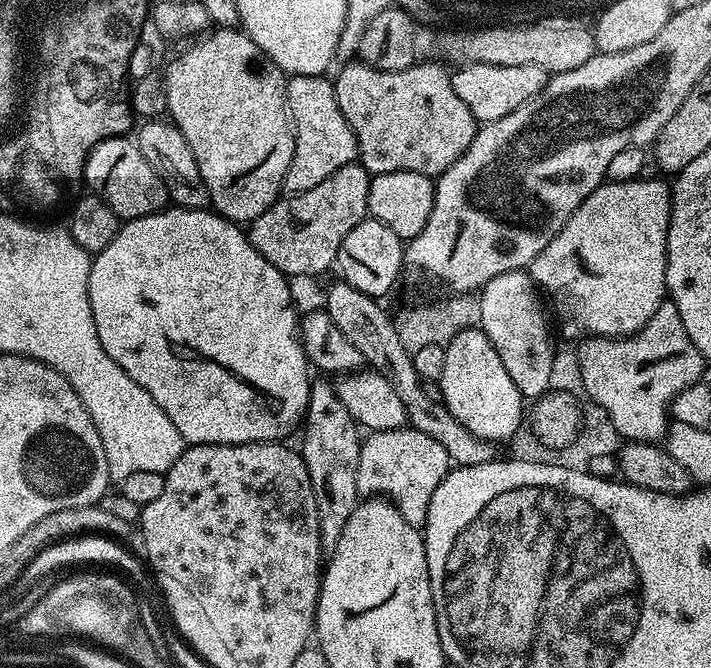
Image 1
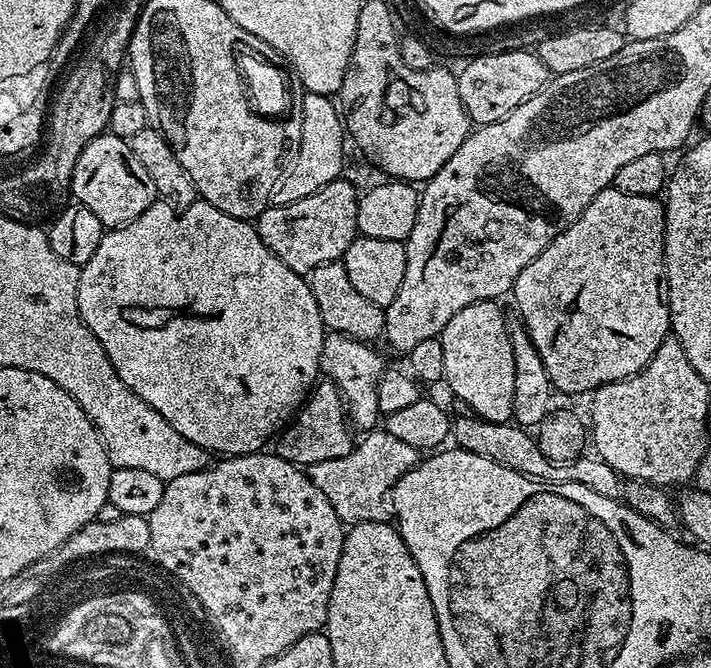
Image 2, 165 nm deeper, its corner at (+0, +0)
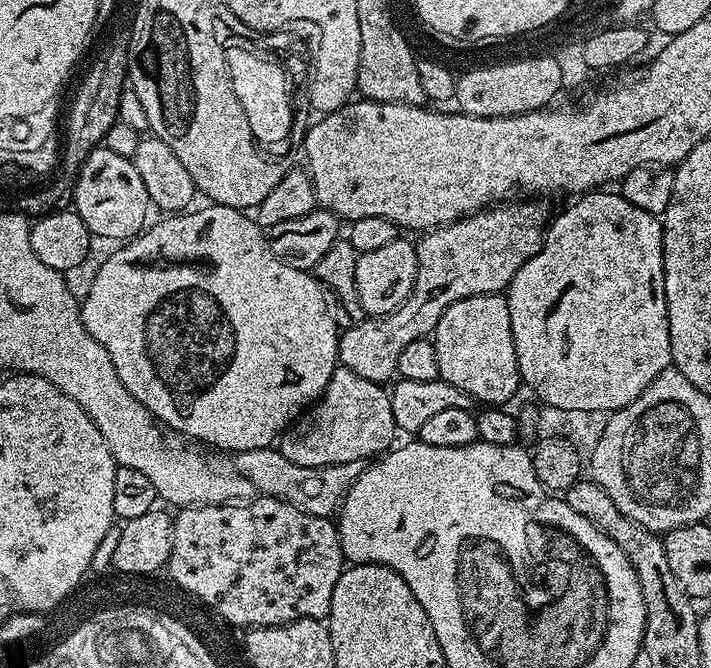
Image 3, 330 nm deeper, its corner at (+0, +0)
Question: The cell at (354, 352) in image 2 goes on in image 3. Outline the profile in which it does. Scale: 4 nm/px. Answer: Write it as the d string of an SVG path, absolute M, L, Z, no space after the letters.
M504 202L499 206L482 208L471 216L464 216L449 224L441 224L440 227L423 233L415 241L418 270L411 294L393 312L388 312L385 316L368 316L363 320L349 323L347 325L349 328L340 332L339 363L370 382L387 385L397 375L396 367L403 348L409 342L431 337L438 326L438 318L442 318L442 314L446 314L446 310L454 306L454 302L471 296L503 293L514 278L514 274L518 274L520 267L544 243L546 225L550 220L550 216L544 213L542 205L532 204L540 202L516 203L520 202Z

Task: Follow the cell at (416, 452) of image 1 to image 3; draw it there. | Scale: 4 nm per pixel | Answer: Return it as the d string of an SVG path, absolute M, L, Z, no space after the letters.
M276 446L237 452L231 460L231 471L251 482L257 493L290 502L298 506L298 510L306 510L306 514L329 518L339 513L348 487L360 477L362 471L362 464L359 460L330 466L294 466L294 462L282 458L280 449Z

